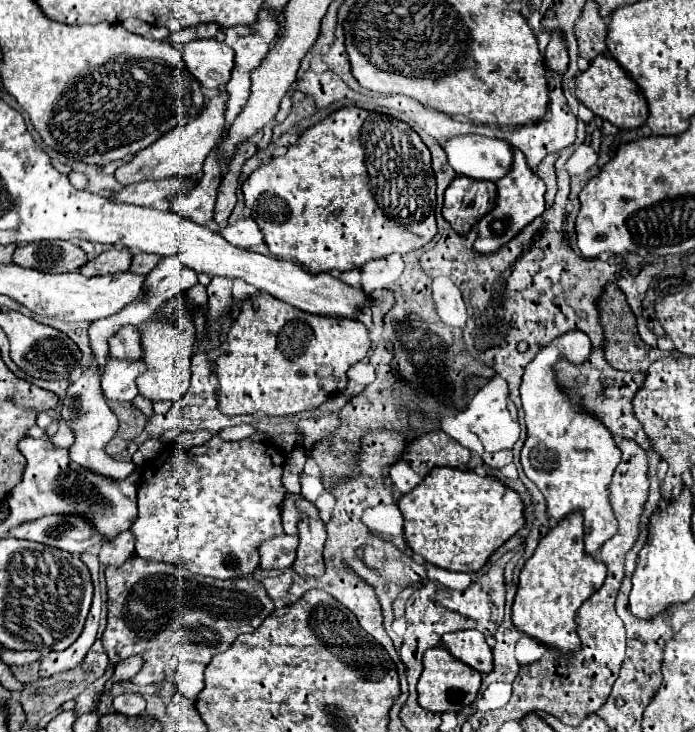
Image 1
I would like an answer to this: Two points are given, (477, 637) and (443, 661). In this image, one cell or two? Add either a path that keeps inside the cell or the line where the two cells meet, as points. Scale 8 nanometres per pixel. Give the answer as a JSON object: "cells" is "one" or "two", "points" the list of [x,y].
{"cells":"two","points":[[440,644],[452,656],[461,660],[464,664],[475,668],[483,675]]}

